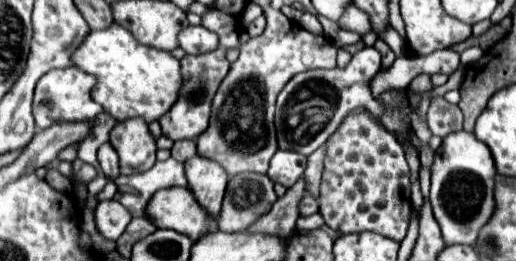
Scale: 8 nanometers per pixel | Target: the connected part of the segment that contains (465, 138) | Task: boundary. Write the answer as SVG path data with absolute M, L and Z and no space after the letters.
M460 131L444 137L432 165L430 203L446 245L474 245L478 241L480 229L490 221L496 209L494 177L496 167L492 153L472 133Z

